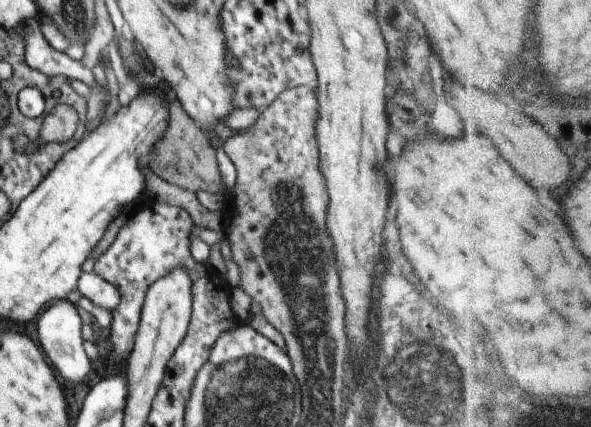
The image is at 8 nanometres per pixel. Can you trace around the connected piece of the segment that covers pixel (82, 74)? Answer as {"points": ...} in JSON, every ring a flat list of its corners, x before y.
{"points":[[37,17,22,20,20,24,23,26,21,35,25,42,25,62,31,69,49,77,66,77,70,81,81,80,90,88,97,86,90,69,50,46,40,30]]}

